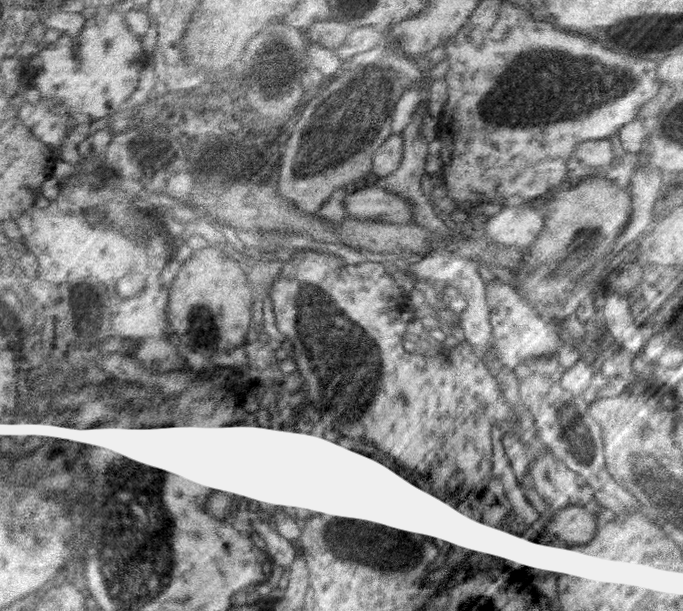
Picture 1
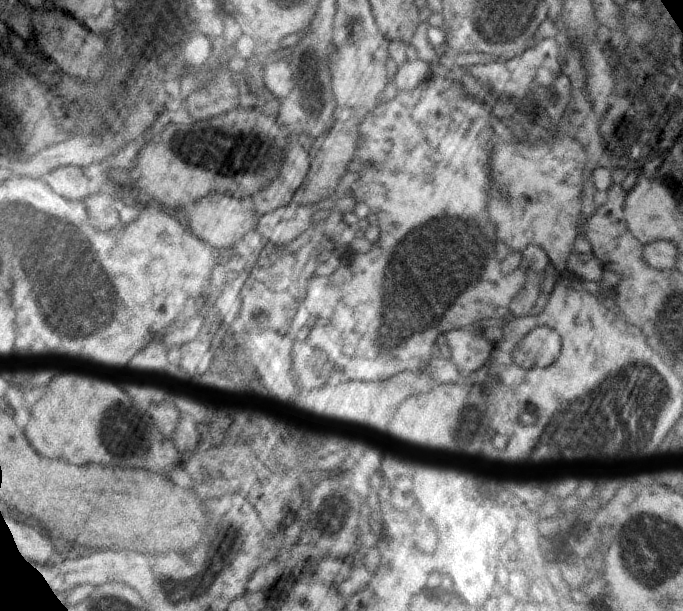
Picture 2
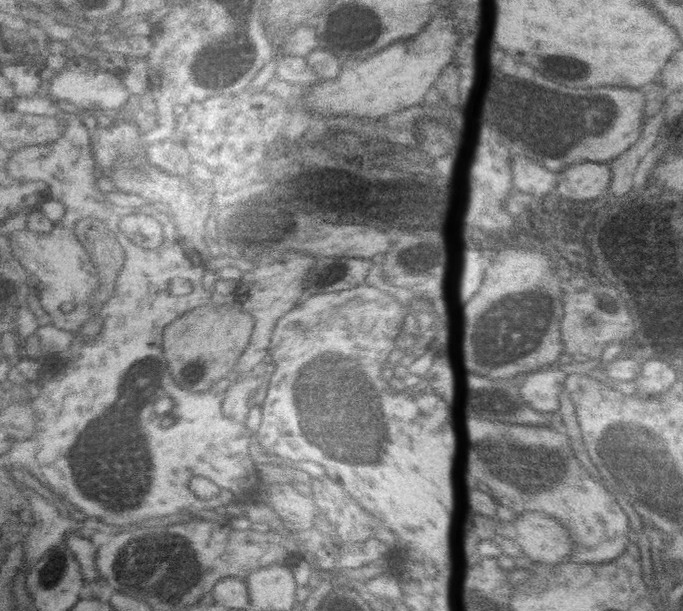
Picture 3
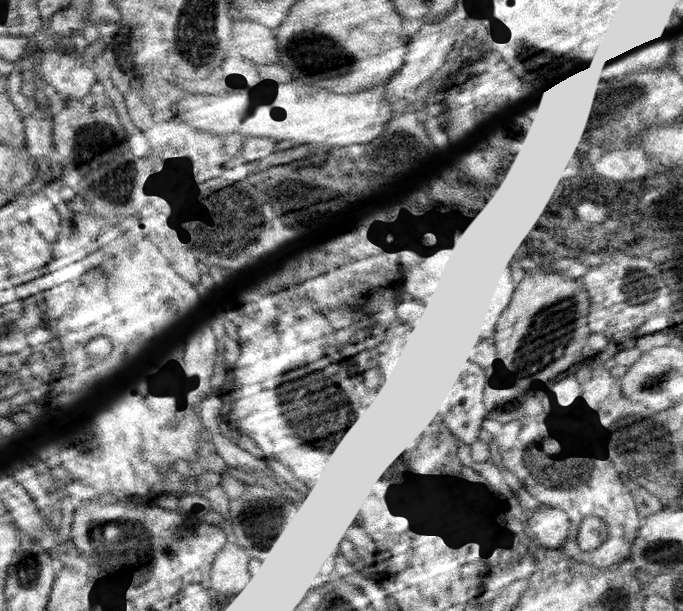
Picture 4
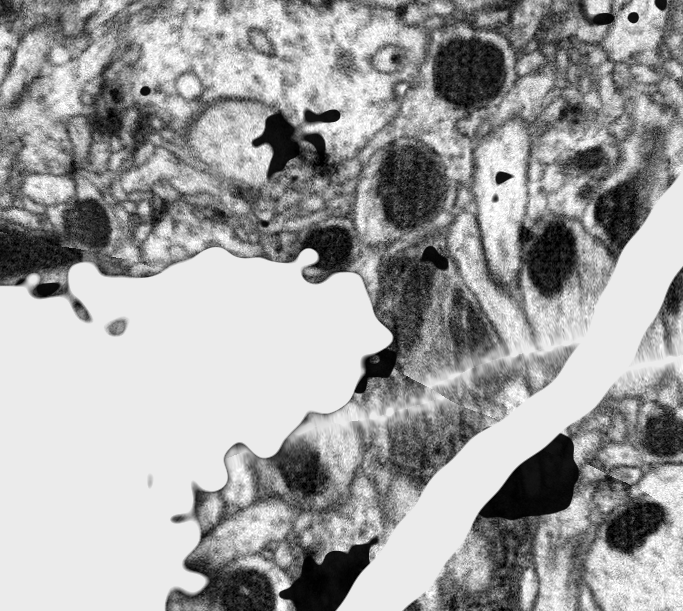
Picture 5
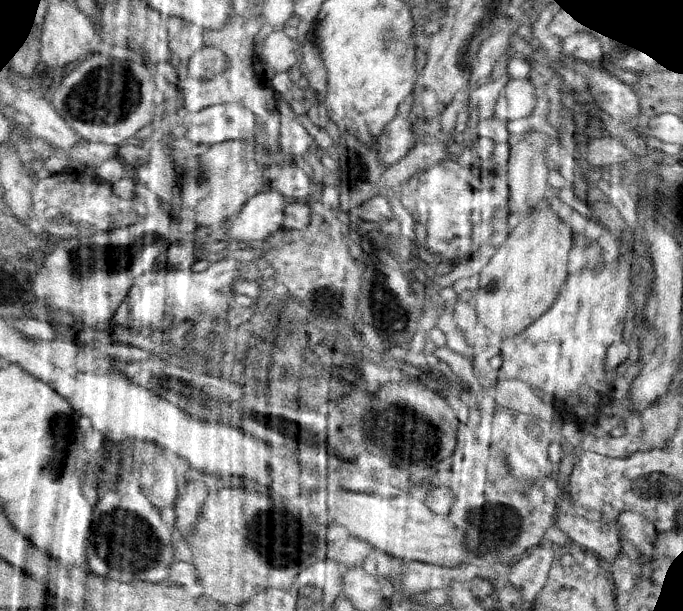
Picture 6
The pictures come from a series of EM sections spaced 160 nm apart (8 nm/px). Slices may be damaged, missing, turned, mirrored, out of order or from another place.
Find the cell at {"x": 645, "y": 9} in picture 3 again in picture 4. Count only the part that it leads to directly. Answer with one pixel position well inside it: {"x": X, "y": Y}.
{"x": 566, "y": 28}

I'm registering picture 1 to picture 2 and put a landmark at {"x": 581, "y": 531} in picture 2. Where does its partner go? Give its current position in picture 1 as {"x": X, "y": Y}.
{"x": 4, "y": 353}

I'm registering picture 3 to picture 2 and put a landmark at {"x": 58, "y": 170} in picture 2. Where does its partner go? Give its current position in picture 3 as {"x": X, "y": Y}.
{"x": 603, "y": 179}

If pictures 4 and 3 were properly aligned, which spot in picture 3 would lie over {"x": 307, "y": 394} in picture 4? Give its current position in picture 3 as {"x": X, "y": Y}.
{"x": 337, "y": 406}

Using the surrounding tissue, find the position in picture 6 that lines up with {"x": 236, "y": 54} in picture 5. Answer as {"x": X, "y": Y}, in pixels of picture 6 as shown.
{"x": 568, "y": 336}

